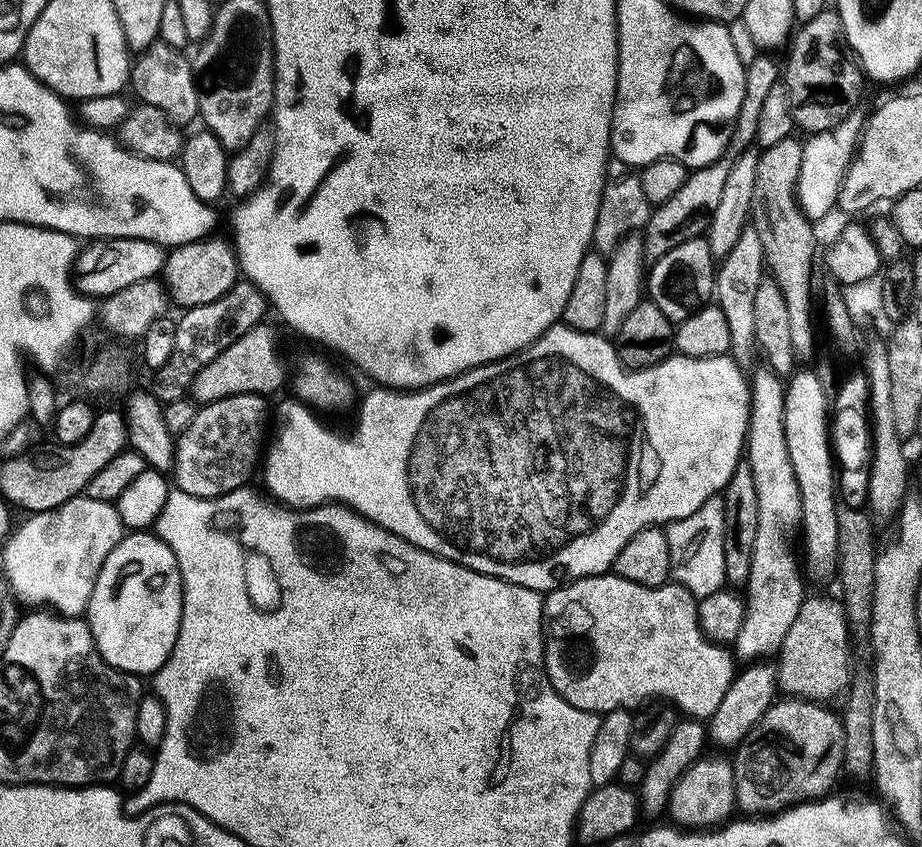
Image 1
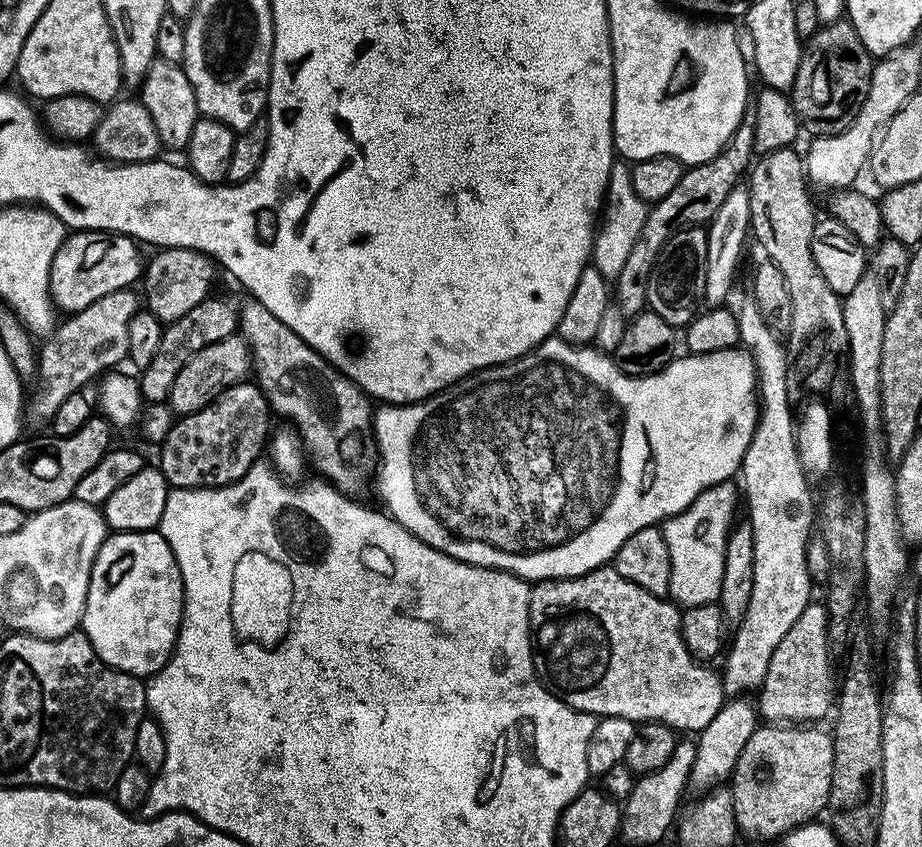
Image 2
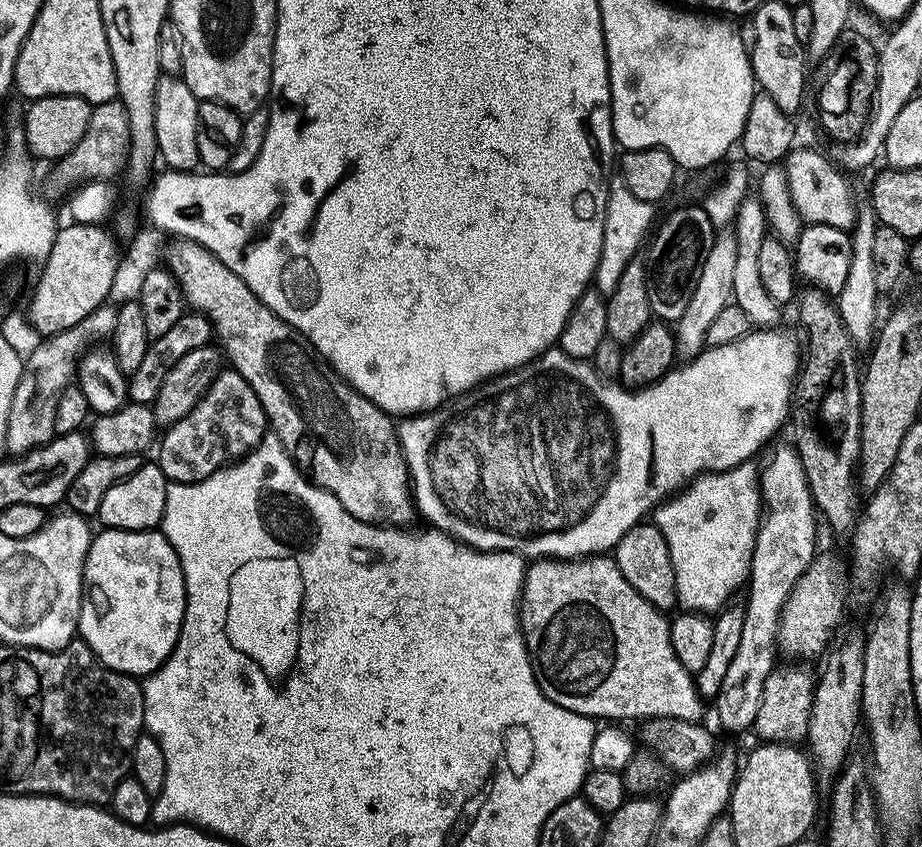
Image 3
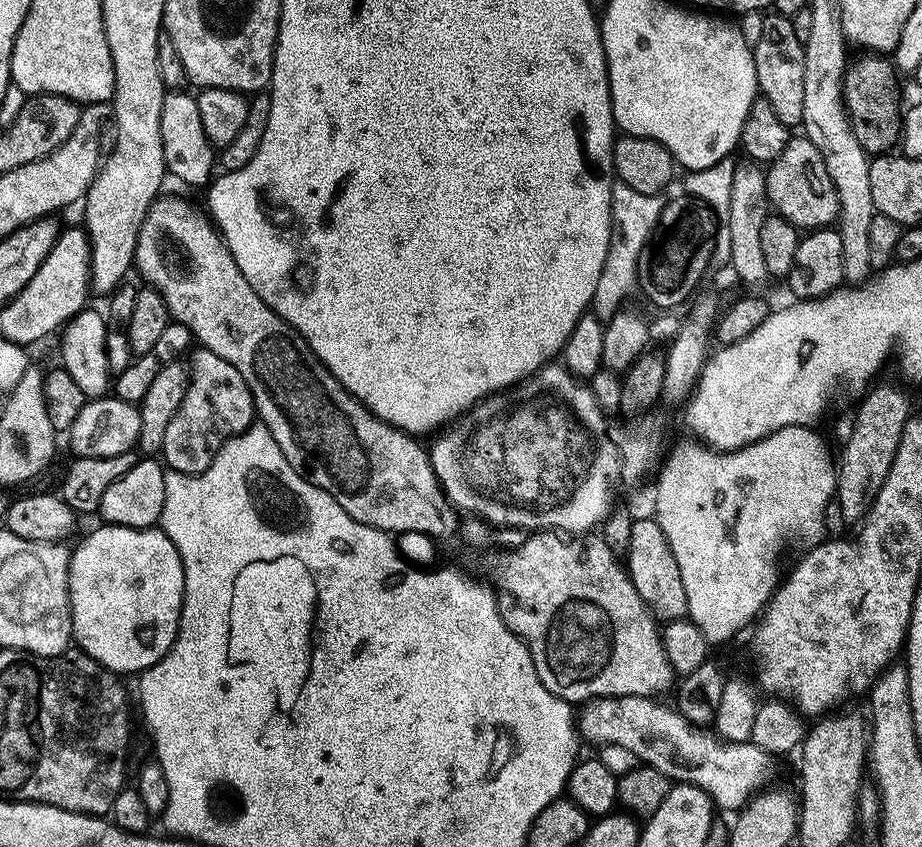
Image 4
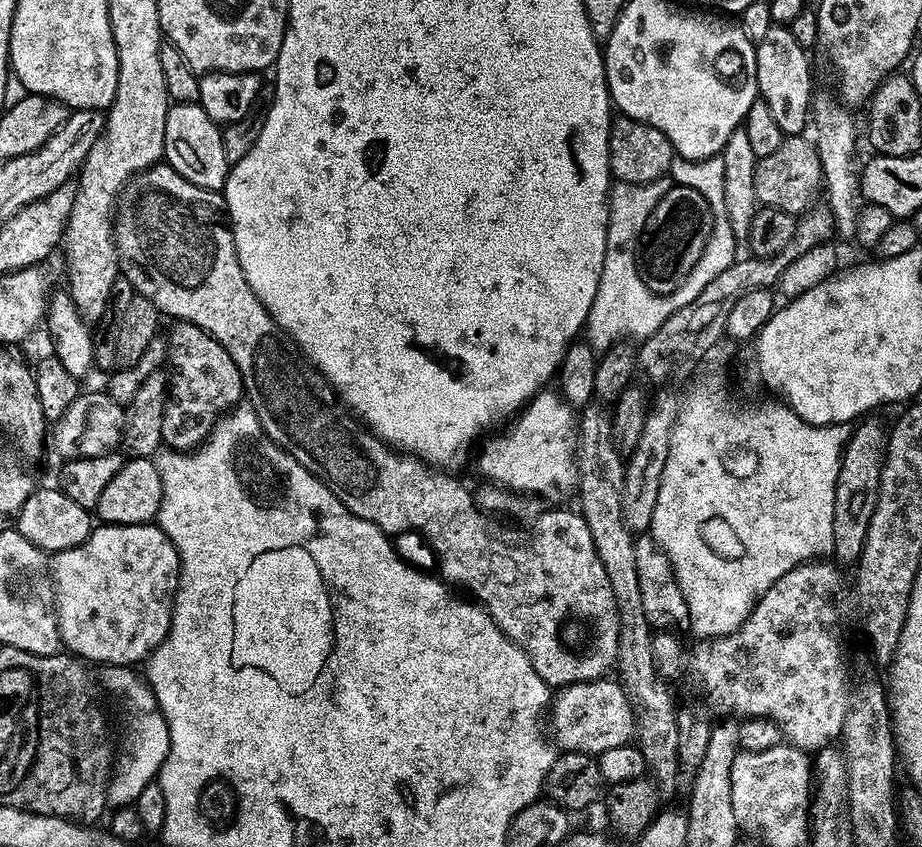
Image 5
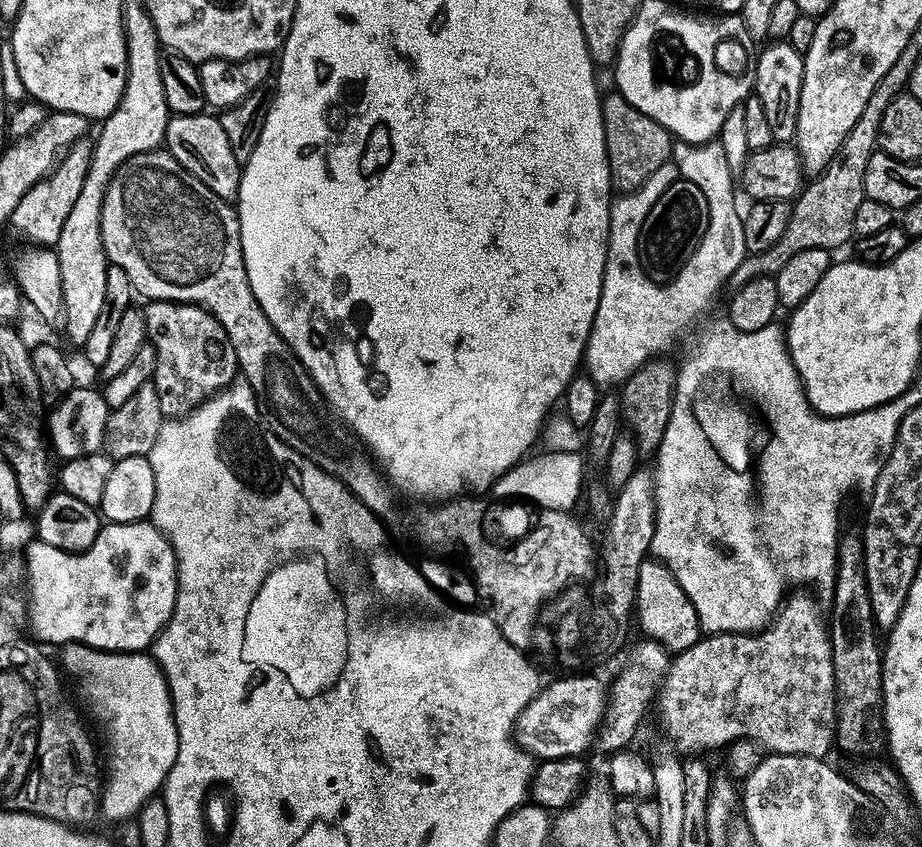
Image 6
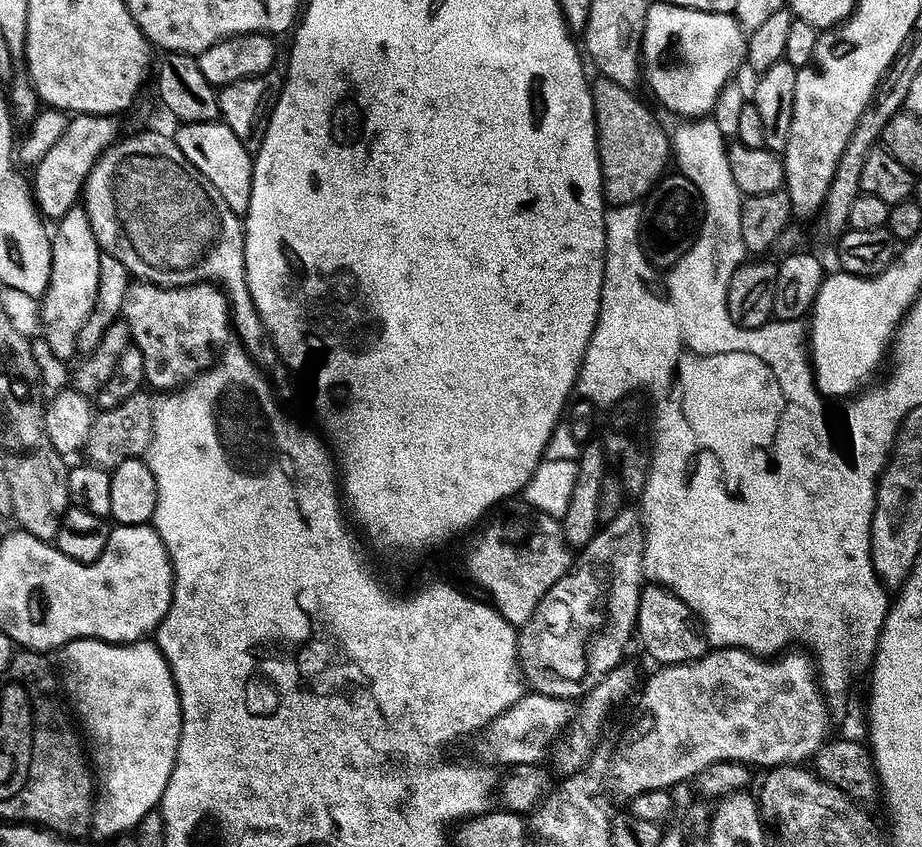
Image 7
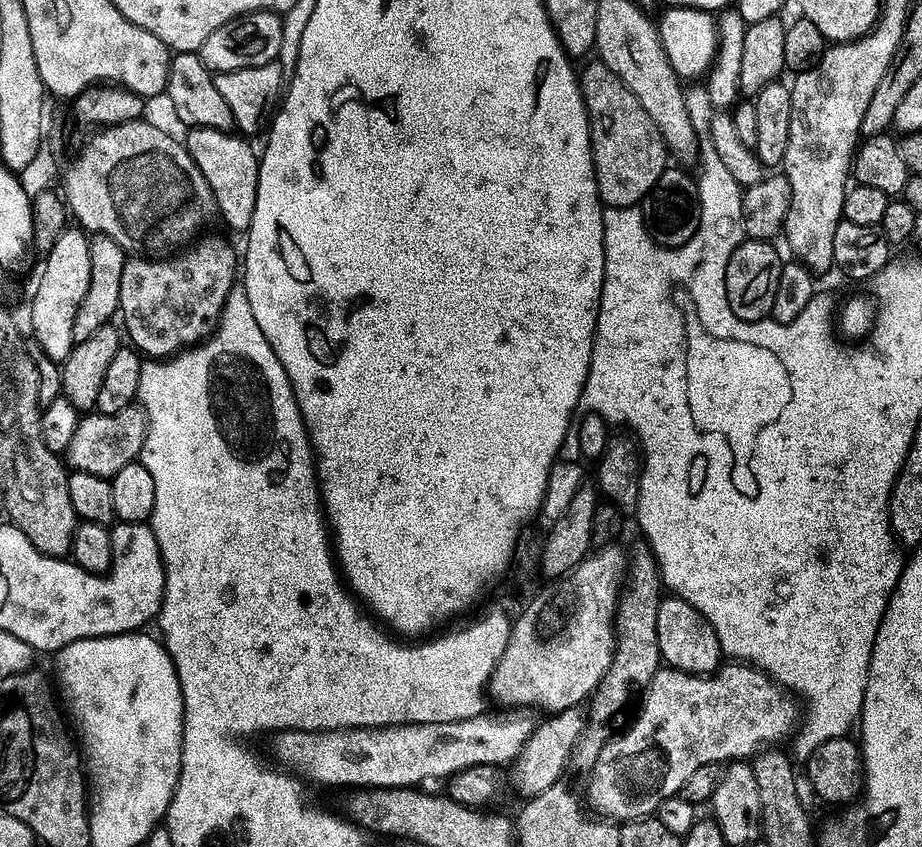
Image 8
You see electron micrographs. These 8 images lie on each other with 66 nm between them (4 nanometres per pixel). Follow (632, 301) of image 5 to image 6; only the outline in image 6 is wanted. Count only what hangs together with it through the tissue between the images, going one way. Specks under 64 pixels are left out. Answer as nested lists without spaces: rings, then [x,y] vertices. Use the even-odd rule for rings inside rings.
[[[711,142],[708,144],[685,144],[681,143],[674,152],[675,163],[680,163],[679,175],[685,180],[694,182],[694,186],[698,186],[702,190],[702,194],[706,194],[706,198],[710,202],[710,230],[706,230],[706,238],[702,238],[702,246],[698,246],[698,250],[694,254],[694,258],[688,265],[682,270],[682,274],[678,279],[672,281],[670,284],[658,285],[654,283],[648,273],[644,270],[644,265],[640,263],[640,224],[638,221],[642,216],[642,208],[640,212],[640,196],[636,194],[624,194],[619,198],[612,201],[612,213],[610,214],[610,238],[608,239],[608,261],[606,262],[606,278],[604,279],[604,285],[602,286],[602,298],[600,299],[600,305],[598,306],[598,314],[594,318],[594,326],[592,327],[592,333],[588,339],[588,351],[586,353],[586,372],[587,375],[592,377],[592,380],[596,384],[597,388],[601,390],[616,390],[621,386],[627,384],[628,380],[639,372],[640,369],[646,367],[651,361],[657,359],[661,354],[664,354],[667,348],[672,348],[676,344],[676,339],[680,336],[680,331],[683,328],[688,328],[692,324],[692,316],[700,316],[716,299],[720,296],[720,291],[723,290],[724,284],[726,285],[731,281],[732,270],[738,266],[742,266],[742,262],[747,256],[749,256],[748,247],[746,246],[746,230],[744,229],[744,216],[742,215],[742,208],[736,205],[736,192],[738,196],[738,184],[731,174],[730,166],[727,165],[726,151],[719,142]]]

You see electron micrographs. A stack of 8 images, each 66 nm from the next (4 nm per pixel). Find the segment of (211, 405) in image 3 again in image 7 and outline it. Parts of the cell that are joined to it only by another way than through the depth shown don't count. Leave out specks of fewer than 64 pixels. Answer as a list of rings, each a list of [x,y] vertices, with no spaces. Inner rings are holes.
[[[133,282],[126,290],[122,320],[130,326],[133,345],[145,359],[147,387],[157,388],[157,393],[160,394],[171,394],[189,387],[220,359],[224,349],[234,340],[228,298],[214,284],[191,284],[189,288],[157,288],[155,284]]]

